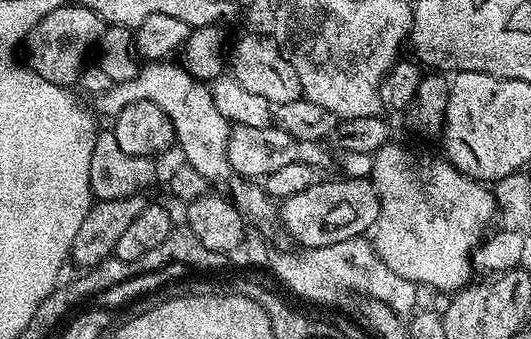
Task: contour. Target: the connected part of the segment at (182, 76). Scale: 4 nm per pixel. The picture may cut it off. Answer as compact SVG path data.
M147 62L142 65L137 74L137 78L133 78L129 82L121 82L120 84L111 84L108 92L99 100L99 108L107 115L107 118L113 118L119 113L129 102L137 102L144 100L145 102L153 102L153 106L161 106L161 110L165 110L165 114L173 122L175 127L175 144L177 148L183 151L186 167L197 170L212 185L223 184L226 182L226 190L229 193L231 203L236 204L239 198L239 186L243 181L243 186L251 185L250 179L234 175L229 166L229 154L227 147L229 146L229 134L232 125L218 112L217 106L213 106L213 98L211 97L210 87L202 80L194 80L187 73L187 69L175 62Z

